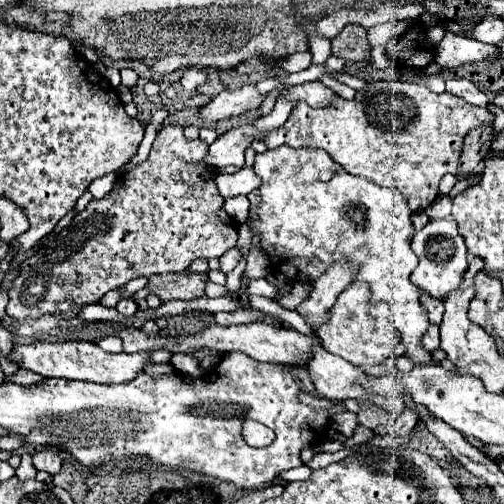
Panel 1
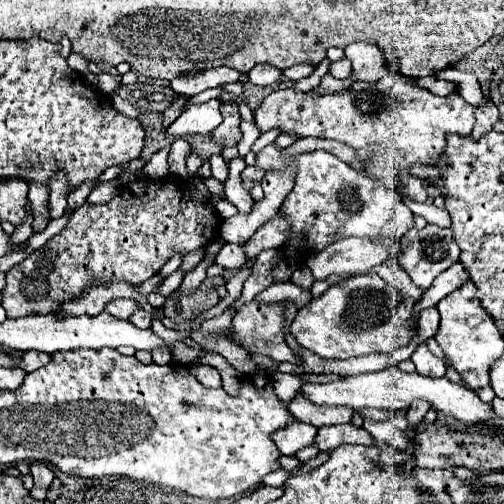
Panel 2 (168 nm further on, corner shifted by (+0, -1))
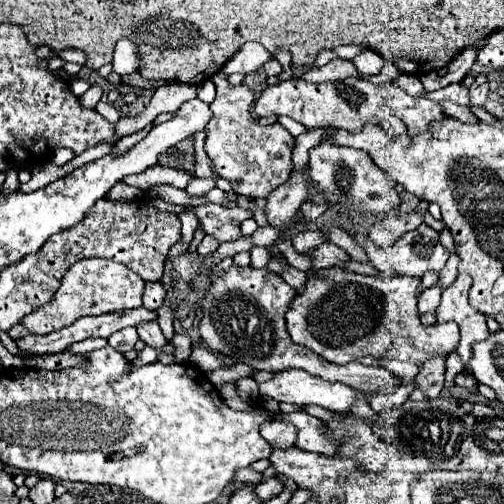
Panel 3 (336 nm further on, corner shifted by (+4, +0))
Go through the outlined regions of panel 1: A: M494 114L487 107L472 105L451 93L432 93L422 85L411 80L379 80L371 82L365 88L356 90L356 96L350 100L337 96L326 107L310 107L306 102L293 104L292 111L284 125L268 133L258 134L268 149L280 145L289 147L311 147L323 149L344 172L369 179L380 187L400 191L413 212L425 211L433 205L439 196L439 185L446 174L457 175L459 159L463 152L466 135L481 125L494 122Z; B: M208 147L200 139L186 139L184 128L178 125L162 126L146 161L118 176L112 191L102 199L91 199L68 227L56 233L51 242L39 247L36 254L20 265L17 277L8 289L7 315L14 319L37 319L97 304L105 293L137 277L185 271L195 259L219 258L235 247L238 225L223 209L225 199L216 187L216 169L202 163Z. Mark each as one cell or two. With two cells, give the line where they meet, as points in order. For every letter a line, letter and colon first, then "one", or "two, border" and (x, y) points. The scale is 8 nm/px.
A: one
B: one

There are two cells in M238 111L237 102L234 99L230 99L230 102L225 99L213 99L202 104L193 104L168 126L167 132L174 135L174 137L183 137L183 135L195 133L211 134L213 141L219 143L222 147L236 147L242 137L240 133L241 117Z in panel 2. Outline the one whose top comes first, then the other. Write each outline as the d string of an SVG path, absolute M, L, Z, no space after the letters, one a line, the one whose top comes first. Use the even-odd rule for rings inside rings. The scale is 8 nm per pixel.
M222 99L190 105L167 128L168 134L183 137L186 134L211 134L221 124Z
M234 99L227 102L222 100L222 119L221 124L211 132L213 141L219 143L222 147L236 147L240 142L242 134L240 133L241 117L238 112L238 105Z

